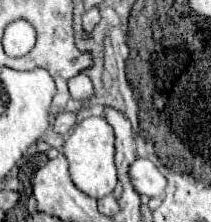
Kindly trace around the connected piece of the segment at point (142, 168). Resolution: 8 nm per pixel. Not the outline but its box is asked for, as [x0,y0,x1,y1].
[129,158,167,198]

